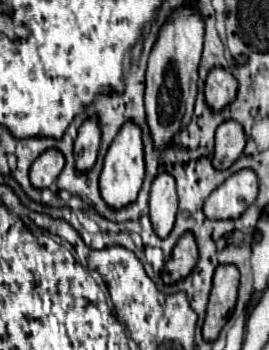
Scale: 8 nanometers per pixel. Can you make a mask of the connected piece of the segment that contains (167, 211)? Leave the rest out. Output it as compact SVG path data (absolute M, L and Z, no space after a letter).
M163 172L153 180L151 196L149 196L149 216L153 230L159 238L169 236L175 224L175 214L177 214L175 180L171 174Z

